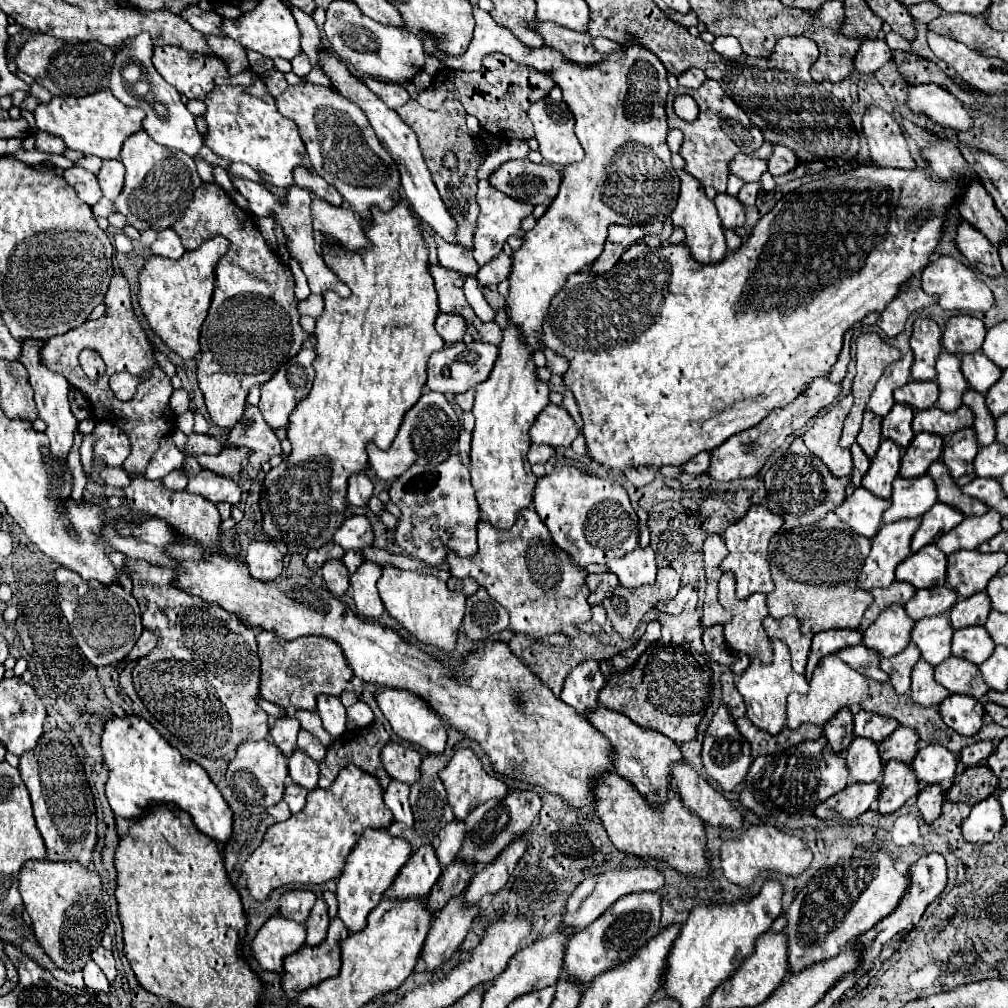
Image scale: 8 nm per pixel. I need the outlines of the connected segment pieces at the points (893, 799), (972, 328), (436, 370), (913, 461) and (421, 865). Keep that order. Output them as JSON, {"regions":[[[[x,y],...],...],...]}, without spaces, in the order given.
{"regions":[[[[889,760],[883,770],[883,782],[881,792],[877,800],[877,812],[879,814],[893,814],[899,810],[909,798],[917,796],[919,784],[913,774],[913,770],[897,760]]],[[[953,316],[945,326],[941,342],[949,354],[963,356],[981,350],[983,338],[985,338],[985,326],[979,318]]],[[[457,342],[453,346],[439,350],[439,352],[433,352],[429,358],[429,366],[427,366],[427,376],[429,376],[427,386],[433,392],[441,392],[441,394],[467,392],[475,384],[487,380],[493,364],[497,360],[497,352],[499,352],[499,348],[489,342],[473,342],[469,346],[465,342]]],[[[917,434],[913,438],[913,442],[909,444],[909,448],[903,454],[901,460],[901,470],[899,476],[901,478],[919,478],[927,472],[927,468],[939,460],[941,456],[941,448],[943,448],[943,438],[941,436],[933,436],[933,434]]],[[[421,846],[409,862],[401,868],[401,874],[393,886],[383,894],[389,900],[423,900],[429,896],[433,884],[441,874],[433,846]]]]}

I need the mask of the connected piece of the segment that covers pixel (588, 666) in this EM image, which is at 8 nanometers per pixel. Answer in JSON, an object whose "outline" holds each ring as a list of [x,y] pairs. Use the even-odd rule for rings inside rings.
{"outline":[[[589,660],[569,672],[559,698],[571,708],[575,708],[579,716],[589,718],[589,712],[597,708],[597,696],[603,686],[605,676],[601,674],[599,664]]]}

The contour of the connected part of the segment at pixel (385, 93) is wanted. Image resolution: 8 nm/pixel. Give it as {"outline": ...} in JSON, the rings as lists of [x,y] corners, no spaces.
{"outline":[[[363,78],[363,82],[367,84],[369,90],[373,90],[375,96],[379,96],[389,108],[399,108],[401,104],[405,104],[411,96],[409,92],[399,86],[399,84],[393,84],[393,82],[381,82],[381,80],[375,80],[375,78]]]}

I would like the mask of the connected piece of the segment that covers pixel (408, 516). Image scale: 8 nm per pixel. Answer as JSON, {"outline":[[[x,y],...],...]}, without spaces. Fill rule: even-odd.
{"outline":[[[449,456],[439,466],[409,466],[391,484],[389,496],[401,510],[393,530],[393,542],[403,554],[423,560],[433,568],[441,566],[449,552],[455,552],[461,558],[475,556],[479,506],[473,494],[469,468],[461,464],[459,456]]]}

